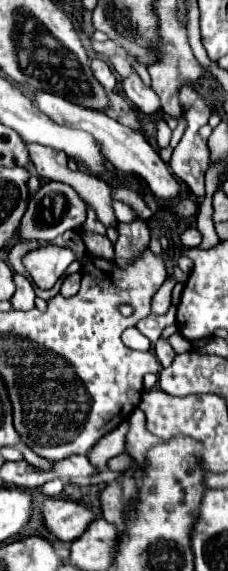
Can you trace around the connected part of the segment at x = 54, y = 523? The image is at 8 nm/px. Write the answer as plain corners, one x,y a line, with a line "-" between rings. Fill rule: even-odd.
43,499
43,503
37,503
43,517
45,529
55,535
59,541
71,543
75,541
87,525
97,519
97,515
83,505
75,501
65,501
65,499

